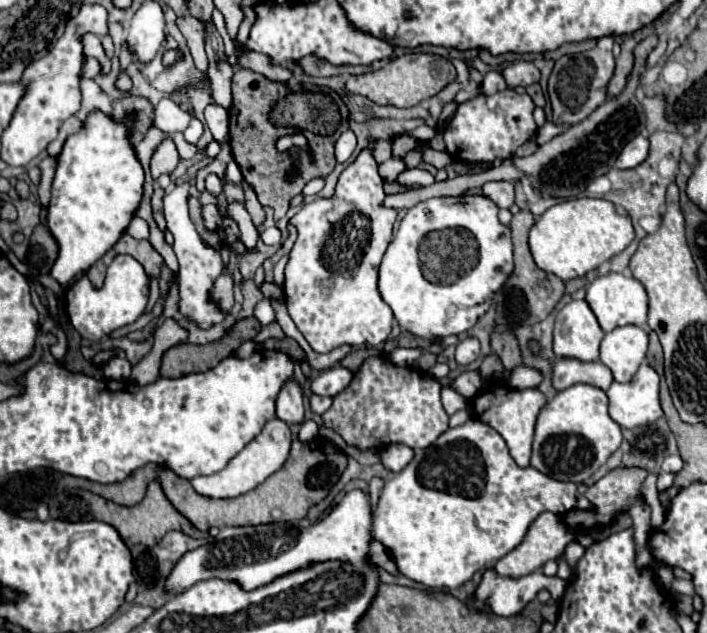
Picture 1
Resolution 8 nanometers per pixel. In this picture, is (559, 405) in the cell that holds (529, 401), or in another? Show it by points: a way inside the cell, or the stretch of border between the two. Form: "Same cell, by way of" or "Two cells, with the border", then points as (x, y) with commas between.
Two cells, with the border (530, 465), (532, 442), (535, 434), (535, 423), (538, 414), (540, 413), (540, 410), (547, 404), (547, 401)

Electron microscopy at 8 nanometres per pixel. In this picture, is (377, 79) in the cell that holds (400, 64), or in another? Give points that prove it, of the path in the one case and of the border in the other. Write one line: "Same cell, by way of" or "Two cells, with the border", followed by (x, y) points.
Same cell, by way of (393, 75)

